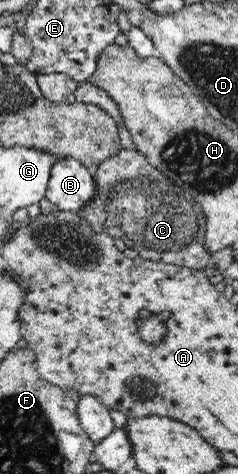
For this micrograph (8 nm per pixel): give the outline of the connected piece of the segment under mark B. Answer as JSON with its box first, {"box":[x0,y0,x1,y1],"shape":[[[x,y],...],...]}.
{"box":[46,158,95,212],"shape":[[[58,158],[52,163],[46,199],[65,212],[82,209],[95,195],[95,182],[90,169],[78,159]]]}

